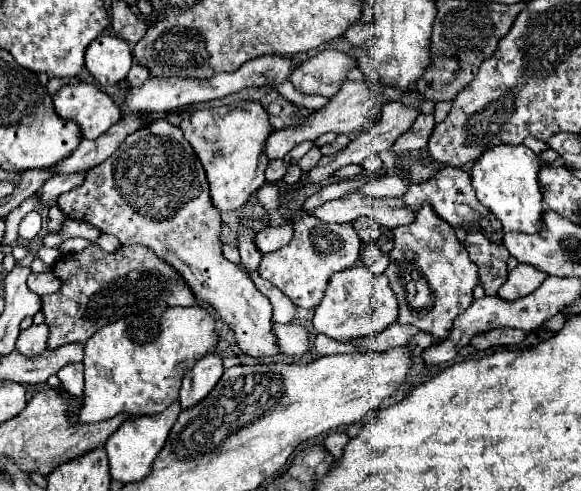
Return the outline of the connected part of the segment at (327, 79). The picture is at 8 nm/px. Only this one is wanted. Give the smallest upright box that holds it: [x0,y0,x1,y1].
[290,50,358,98]

